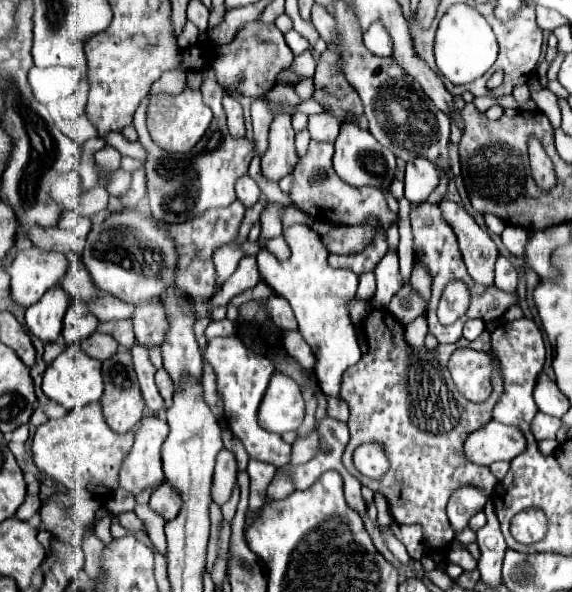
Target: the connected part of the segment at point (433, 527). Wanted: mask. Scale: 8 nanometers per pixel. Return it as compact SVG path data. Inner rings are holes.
M371 309L363 319L369 351L343 373L341 397L349 405L349 431L351 441L343 453L343 465L363 485L373 491L383 491L393 519L403 525L421 523L425 543L431 549L443 549L453 539L453 529L447 519L445 507L451 493L459 487L471 485L491 496L497 485L496 477L486 466L473 465L463 455L463 441L475 429L481 429L491 421L491 411L497 397L503 392L504 383L499 363L494 360L492 373L493 391L487 401L467 401L453 385L449 377L449 357L459 347L471 347L479 351L489 349L489 333L485 331L477 341L469 343L461 338L457 343L439 343L435 349L411 349L405 341L405 327L389 311ZM363 443L383 445L389 469L383 477L371 479L361 475L353 465L353 451Z

